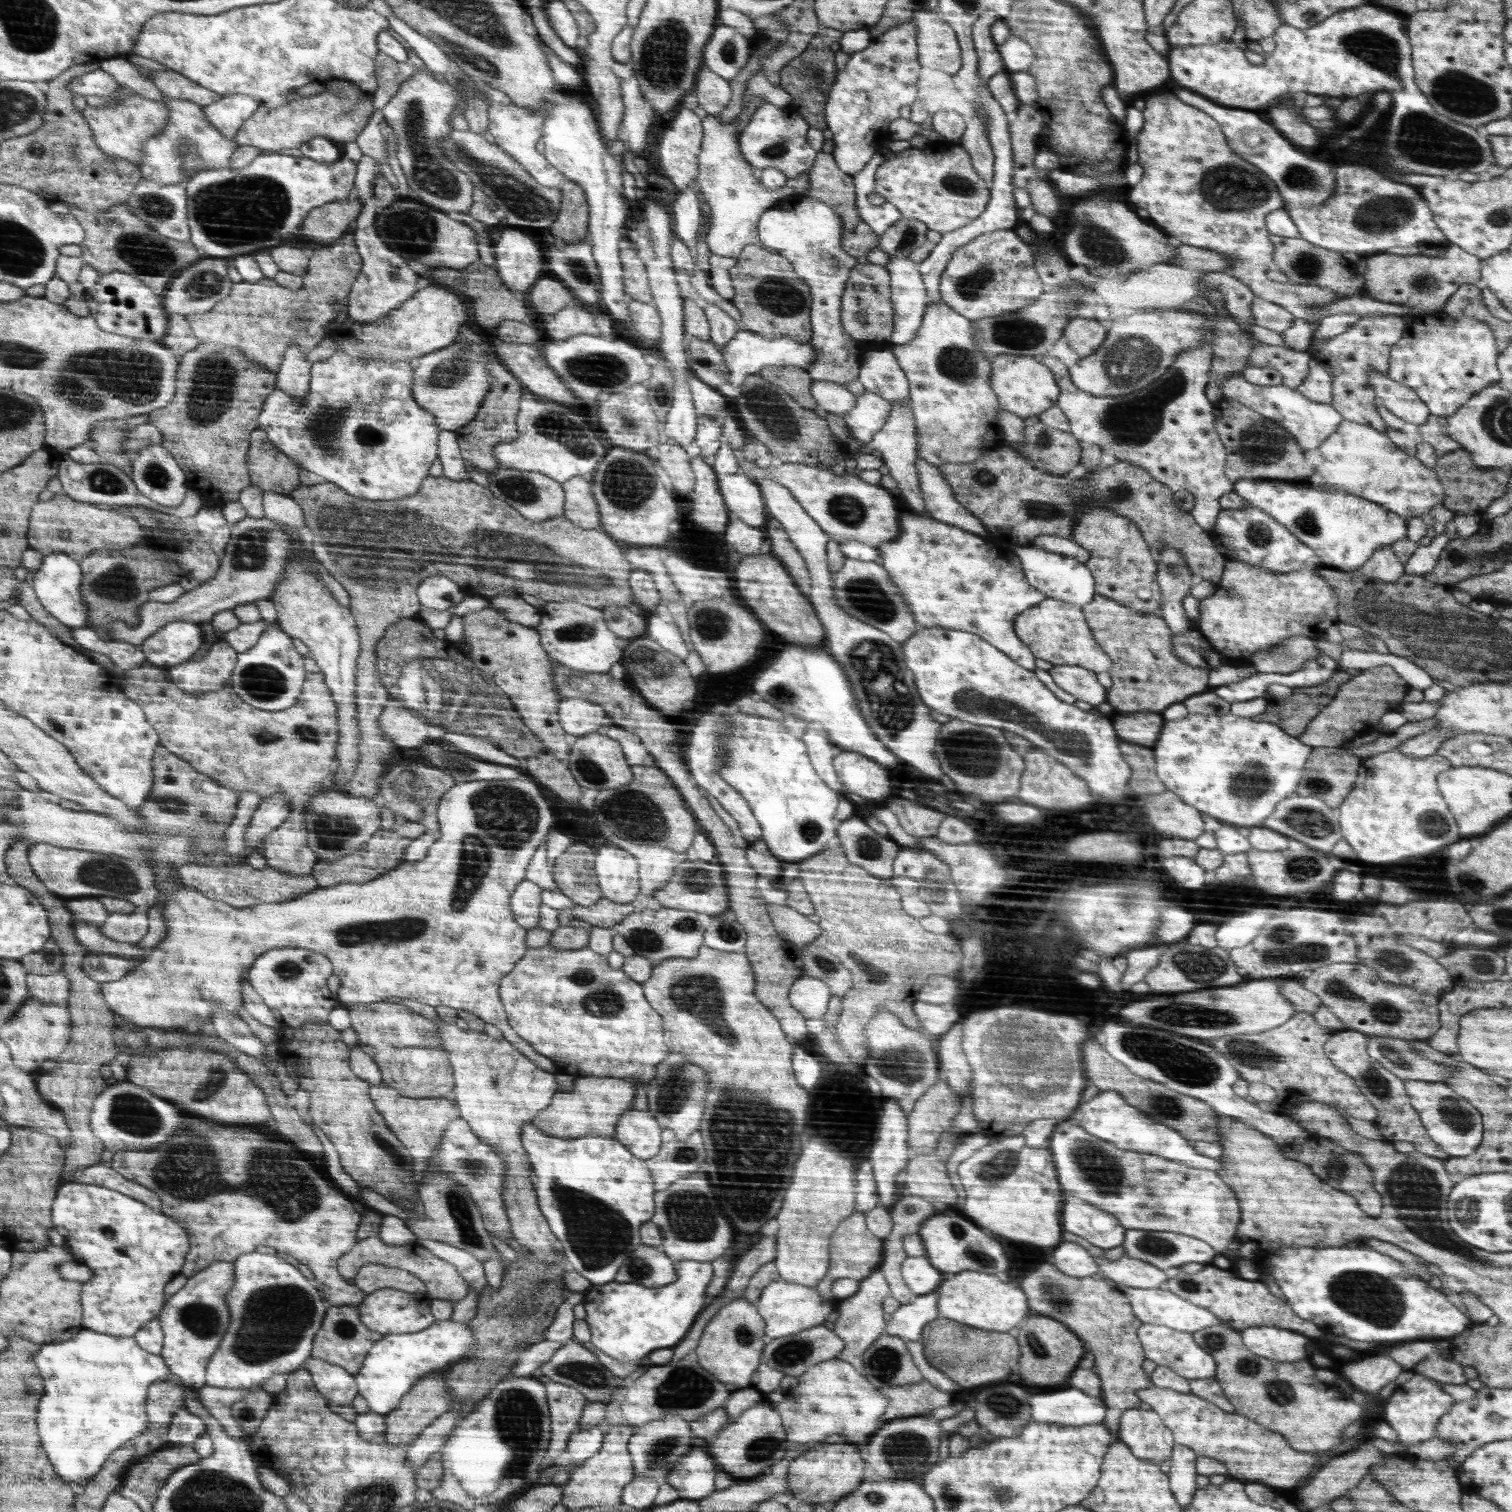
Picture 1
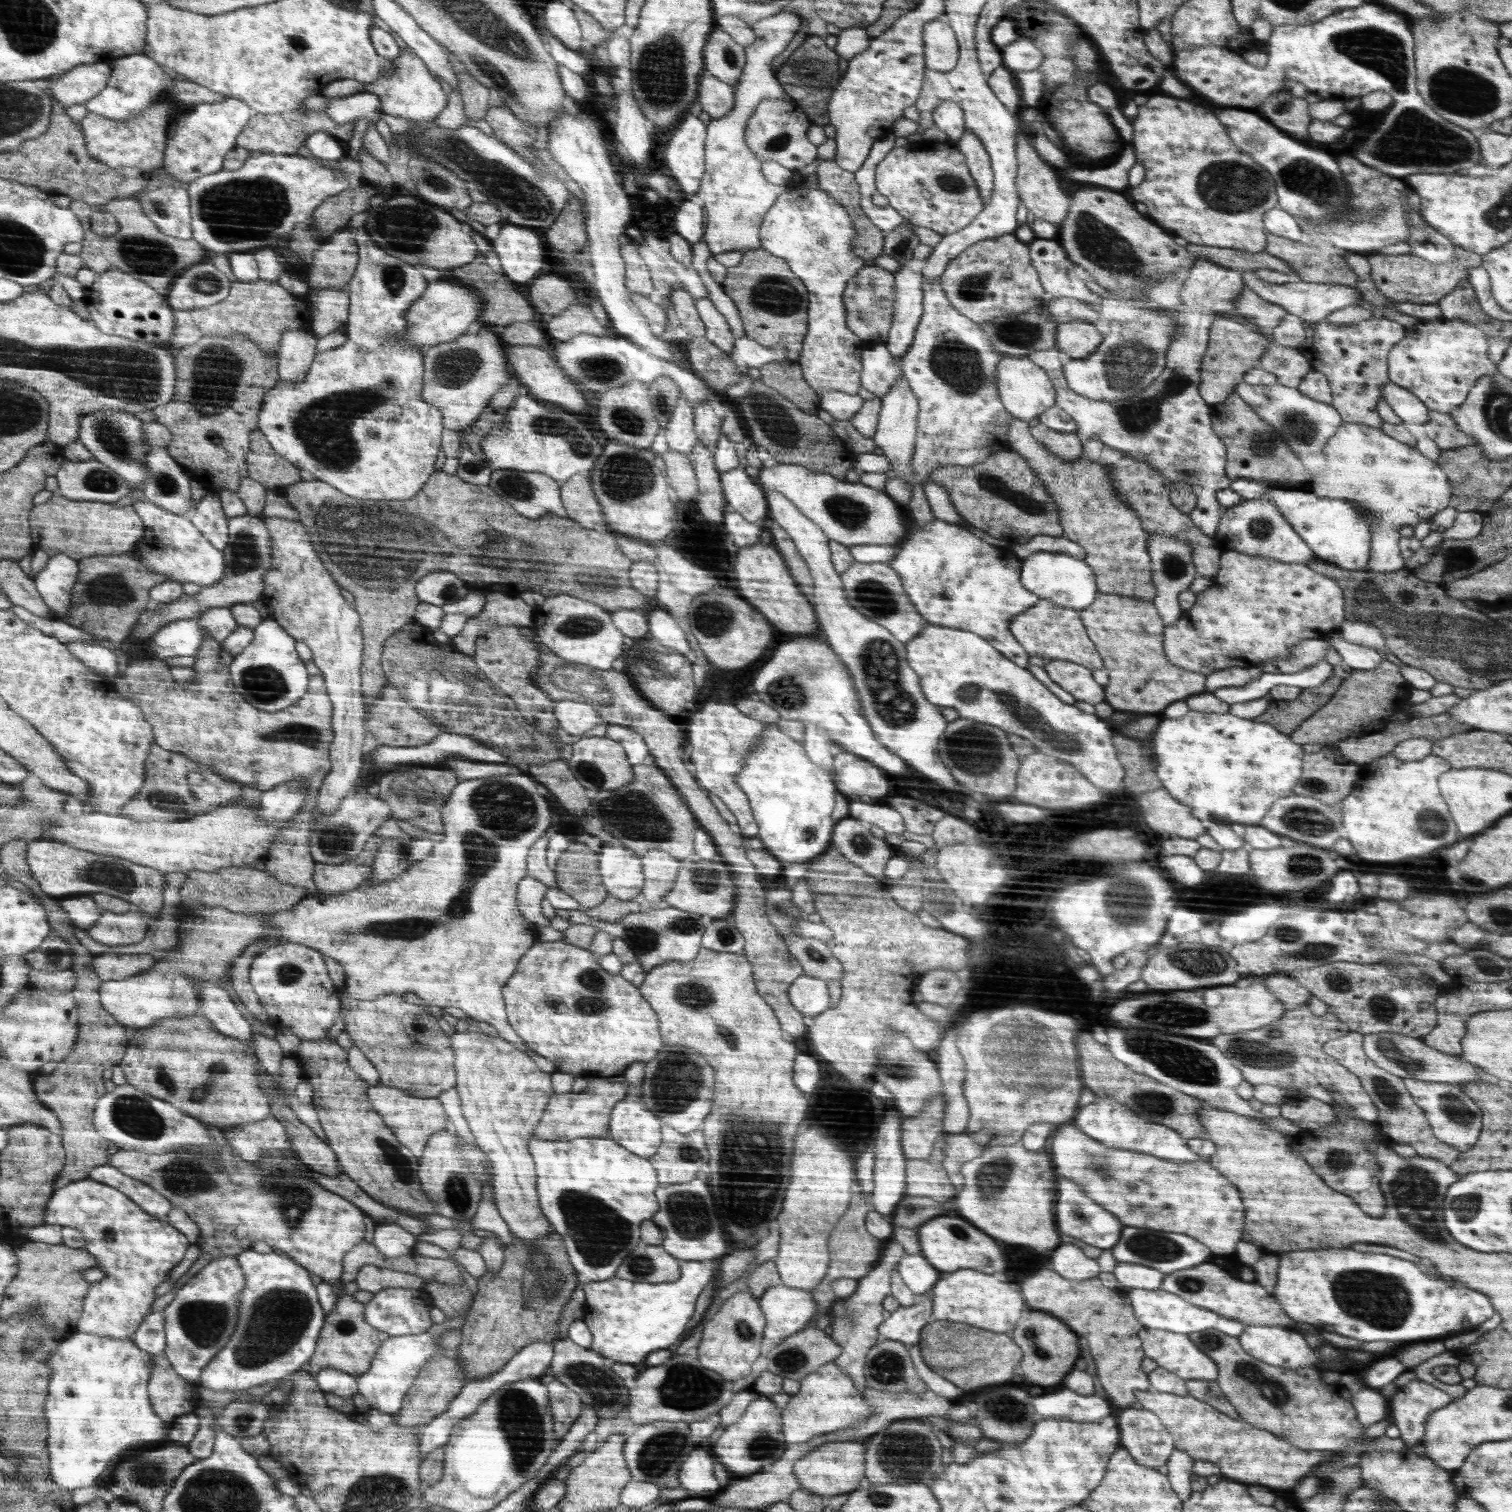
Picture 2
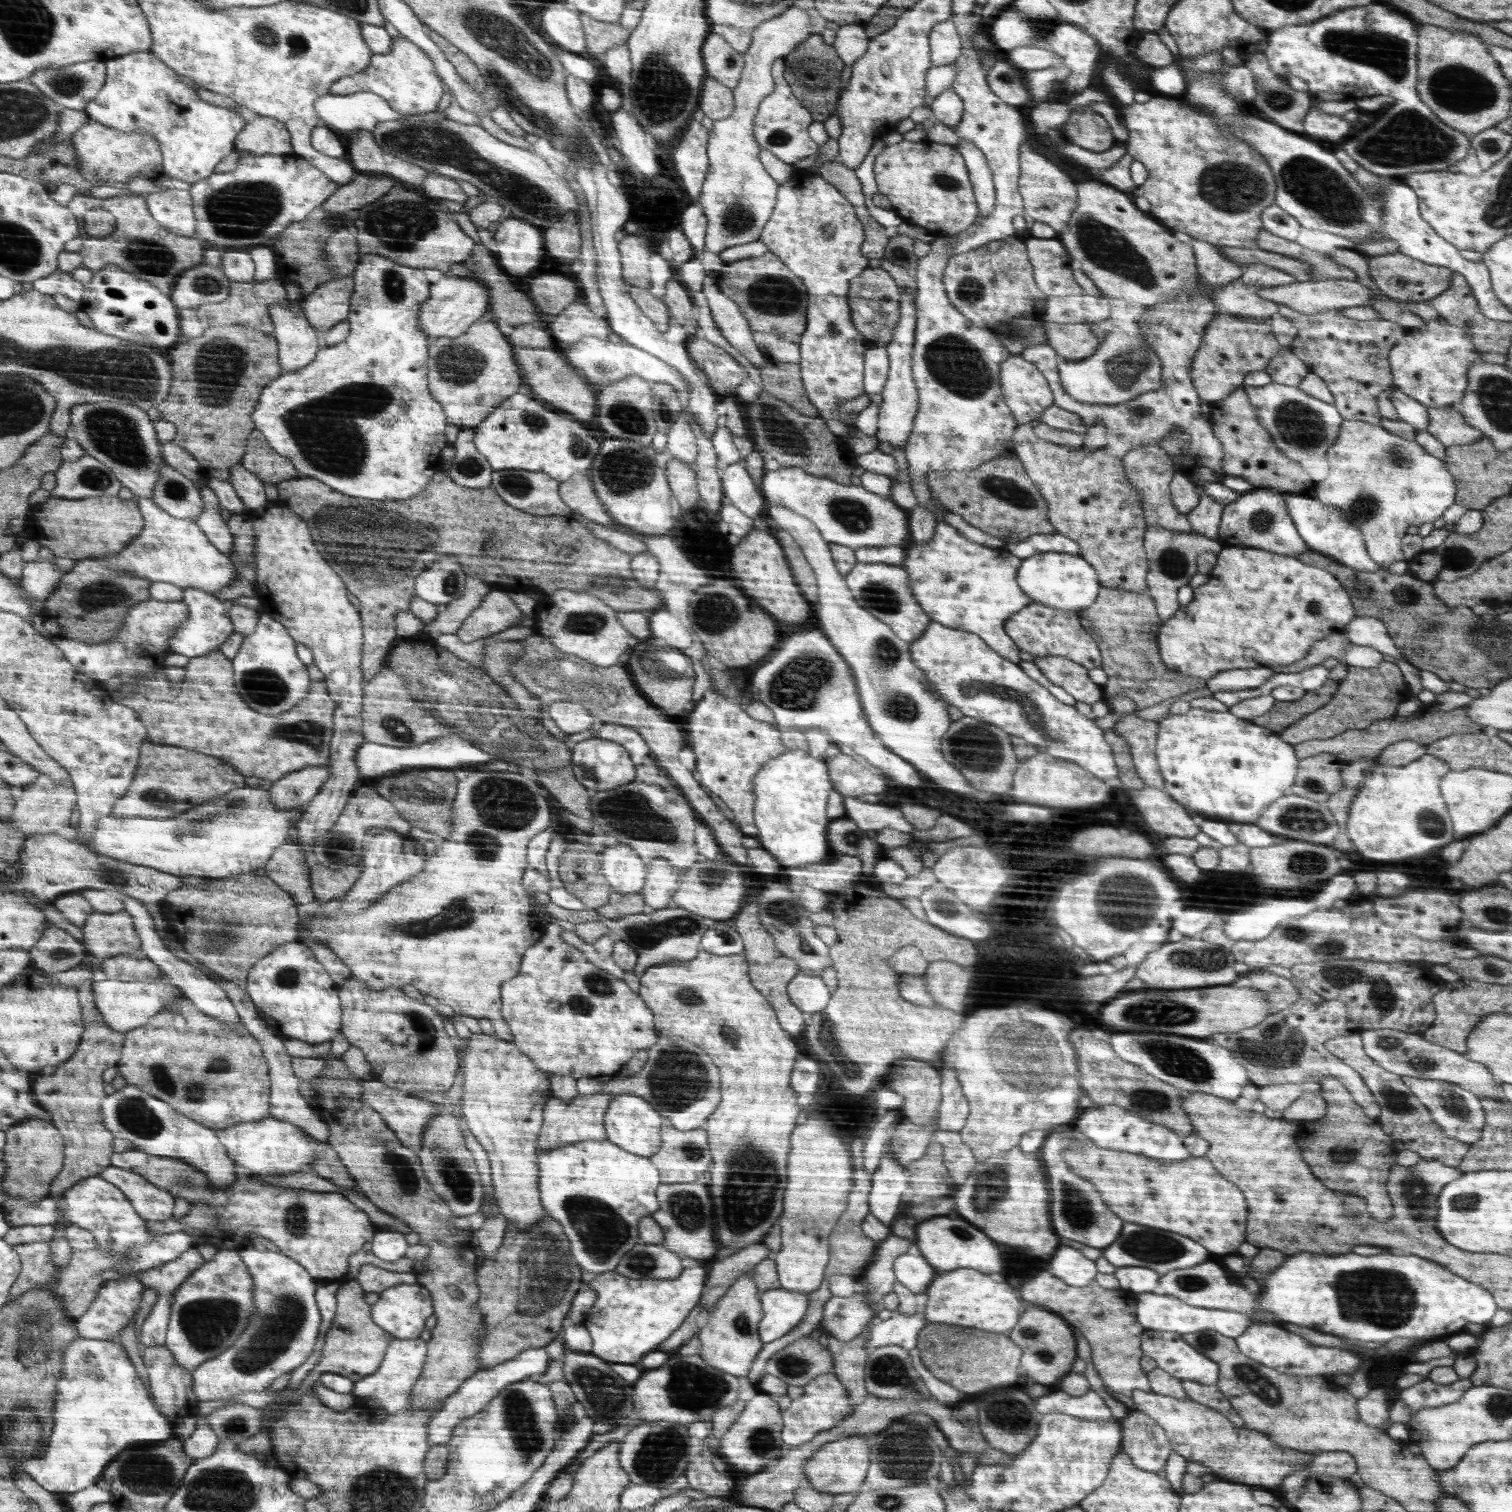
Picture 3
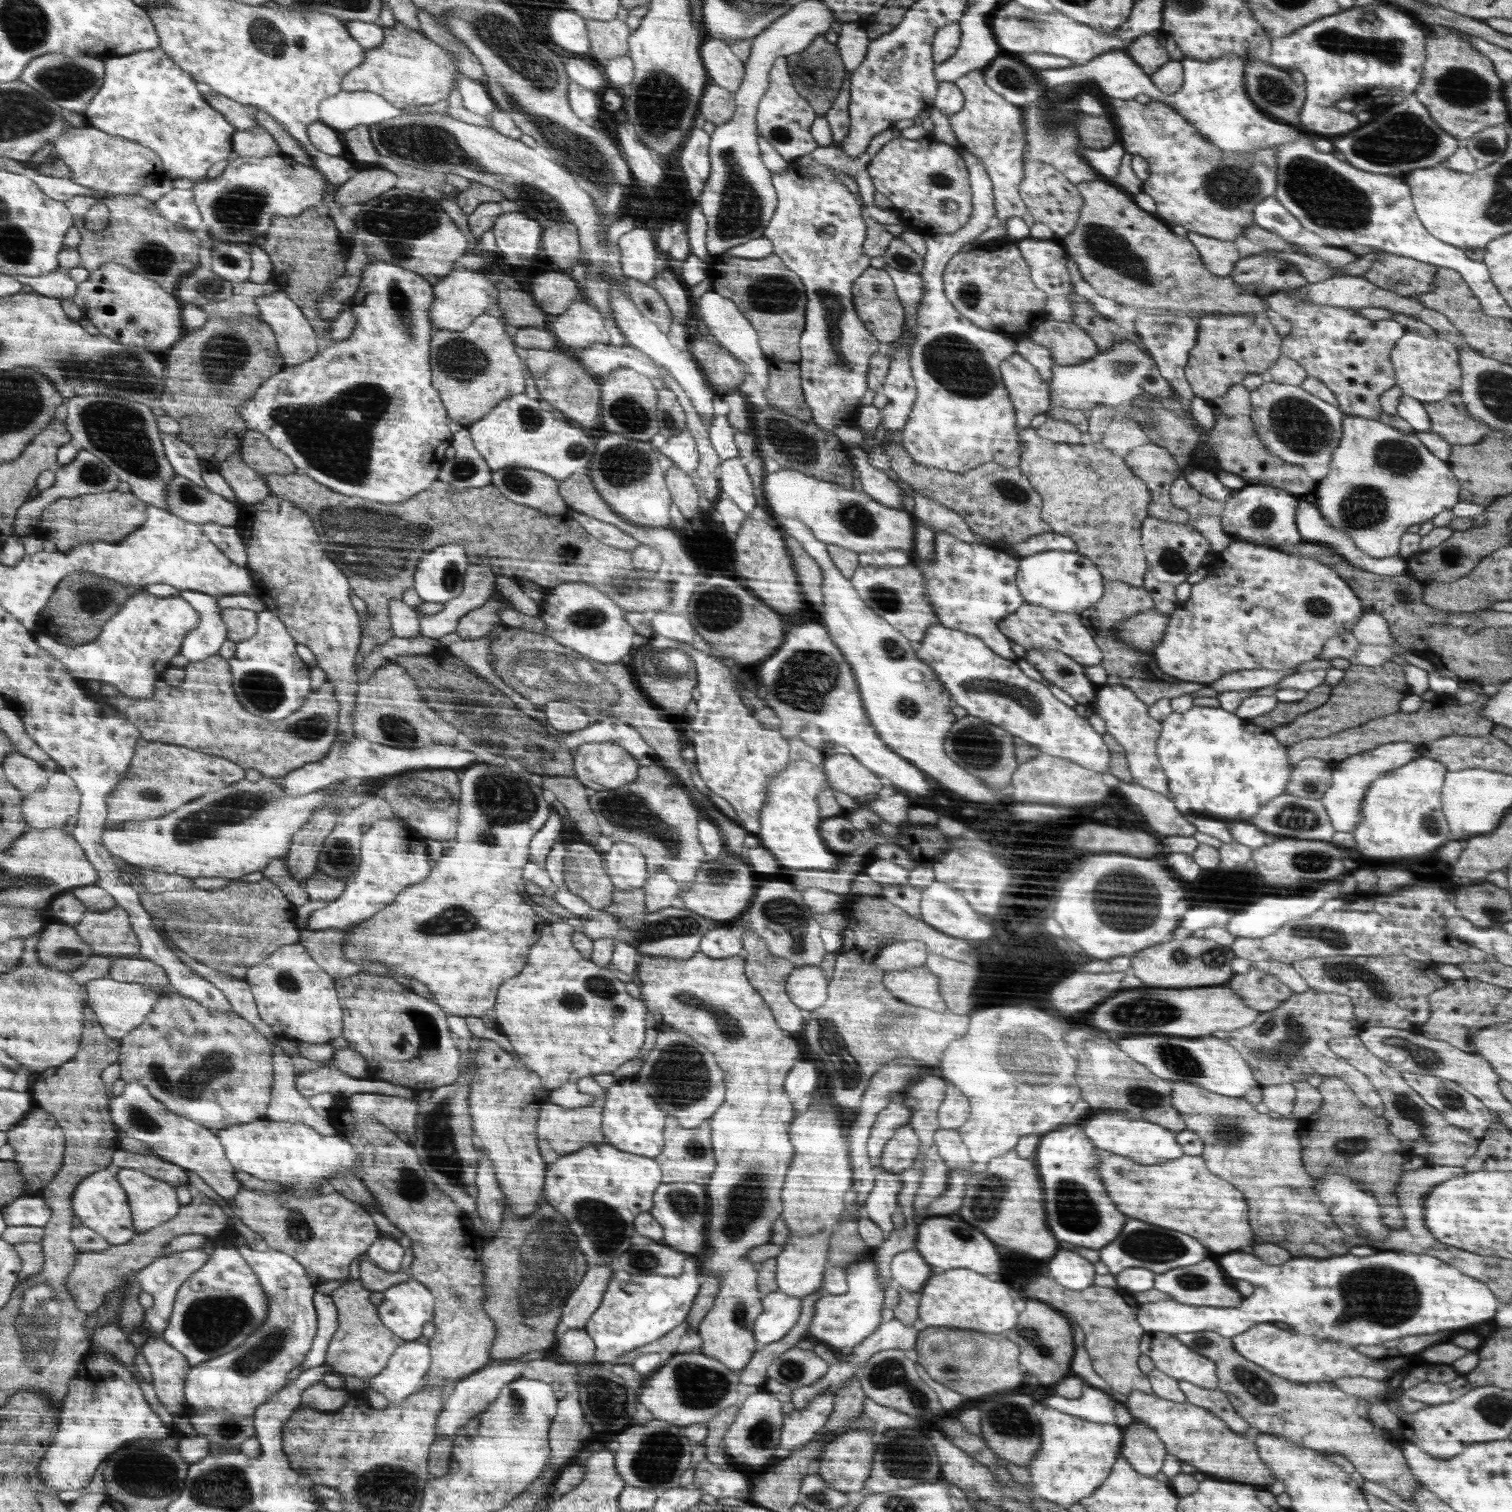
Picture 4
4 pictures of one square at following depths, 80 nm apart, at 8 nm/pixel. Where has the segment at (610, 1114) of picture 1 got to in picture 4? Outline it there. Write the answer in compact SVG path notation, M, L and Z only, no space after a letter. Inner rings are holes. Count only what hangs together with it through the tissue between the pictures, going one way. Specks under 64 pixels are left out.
M597 1098L595 1102L584 1108L562 1108L558 1104L546 1102L540 1107L536 1132L539 1137L539 1152L546 1164L552 1164L565 1154L571 1154L588 1145L604 1142L603 1135L603 1106L606 1100Z

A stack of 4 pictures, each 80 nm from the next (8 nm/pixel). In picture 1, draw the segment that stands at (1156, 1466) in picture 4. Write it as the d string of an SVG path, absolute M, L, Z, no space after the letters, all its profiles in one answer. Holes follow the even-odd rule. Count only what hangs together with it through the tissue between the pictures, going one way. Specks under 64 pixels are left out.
M1134 1407L1125 1410L1119 1420L1118 1436L1118 1440L1127 1444L1130 1452L1132 1452L1136 1458L1150 1460L1157 1465L1169 1460L1173 1446L1175 1445L1172 1431L1152 1409L1144 1410L1139 1407Z

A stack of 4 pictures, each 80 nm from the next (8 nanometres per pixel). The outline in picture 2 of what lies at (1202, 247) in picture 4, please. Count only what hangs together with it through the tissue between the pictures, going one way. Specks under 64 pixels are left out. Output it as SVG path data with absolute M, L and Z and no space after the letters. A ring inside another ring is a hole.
M1196 260L1196 264L1190 269L1190 274L1184 280L1184 286L1180 290L1180 303L1174 308L1168 308L1167 314L1175 316L1178 320L1178 331L1165 350L1165 367L1160 376L1142 392L1132 395L1123 400L1111 402L1096 401L1088 399L1082 395L1076 395L1068 385L1067 379L1063 375L1064 362L1071 359L1066 353L1062 353L1056 346L1031 352L1027 357L1040 365L1050 377L1054 390L1056 391L1056 405L1064 412L1067 412L1076 423L1078 434L1082 440L1099 438L1107 451L1118 449L1126 456L1148 461L1161 475L1169 478L1169 481L1187 482L1197 496L1197 503L1194 510L1189 513L1192 522L1206 535L1214 538L1221 519L1221 513L1226 512L1227 507L1222 506L1216 498L1216 492L1222 491L1230 486L1231 480L1226 474L1227 450L1220 437L1214 432L1214 422L1210 406L1200 397L1198 385L1200 382L1199 370L1201 367L1202 355L1207 351L1209 340L1209 329L1213 320L1219 312L1221 315L1229 315L1235 312L1236 300L1240 298L1242 290L1246 288L1242 274L1238 270L1224 268L1222 265L1214 264L1210 260Z

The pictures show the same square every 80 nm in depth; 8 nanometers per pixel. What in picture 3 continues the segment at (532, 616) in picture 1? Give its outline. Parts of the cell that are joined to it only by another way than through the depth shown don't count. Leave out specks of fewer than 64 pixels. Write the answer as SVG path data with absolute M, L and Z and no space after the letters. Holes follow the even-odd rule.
M494 588L480 603L478 608L475 608L466 620L460 625L460 628L455 632L462 642L469 643L478 639L485 639L490 635L502 632L511 626L518 625L517 622L522 618L528 618L520 611L520 608L510 599L510 596L504 591Z

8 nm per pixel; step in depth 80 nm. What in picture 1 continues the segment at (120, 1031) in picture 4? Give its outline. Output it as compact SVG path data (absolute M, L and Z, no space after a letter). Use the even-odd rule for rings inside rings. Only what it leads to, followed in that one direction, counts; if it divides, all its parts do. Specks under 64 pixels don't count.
M524 776L516 778L516 780L472 780L472 782L462 782L456 784L454 788L450 788L445 792L438 804L437 816L439 822L439 830L436 840L430 847L425 859L414 862L404 861L396 866L392 871L388 871L368 882L354 884L345 883L329 888L318 888L310 893L303 894L294 900L288 902L275 902L274 904L258 904L247 906L246 908L236 908L234 905L226 904L222 900L212 900L211 897L204 895L196 888L186 886L182 883L180 874L177 877L174 871L178 871L174 864L161 864L151 860L151 854L145 854L147 864L152 868L155 874L155 883L159 887L159 892L166 893L166 903L164 904L164 918L168 927L168 932L163 941L158 943L151 950L150 954L144 958L136 969L128 973L128 976L122 977L111 983L103 983L102 992L105 994L108 1008L115 1014L123 1016L128 1022L136 1022L140 1027L152 1028L200 1028L204 1022L210 1020L212 1016L212 1006L226 1006L228 1010L238 1014L238 1006L242 1004L242 996L240 996L240 980L238 976L242 976L242 972L250 972L256 959L266 951L271 951L275 948L292 947L292 948L307 948L323 953L331 959L334 965L334 972L340 979L340 988L337 990L337 998L340 1004L355 1005L355 1004L370 1004L379 1003L386 1000L413 999L428 1006L437 1007L440 1005L450 1006L456 1010L468 1010L481 1018L485 1023L496 1026L502 1031L503 1038L511 1041L520 1052L525 1053L532 1060L536 1060L536 1064L540 1068L544 1068L546 1072L556 1072L557 1066L547 1056L542 1056L542 1053L537 1053L532 1045L524 1040L514 1029L511 1028L510 1022L507 1021L506 1009L503 1007L503 1002L500 1002L499 988L501 987L500 980L506 978L507 974L514 970L520 958L527 954L526 952L526 930L520 930L520 924L515 920L515 916L511 909L511 896L515 893L516 888L525 880L525 872L530 859L540 843L544 843L546 834L554 822L554 814L548 806L548 802L544 800L544 796L538 792L536 784Z

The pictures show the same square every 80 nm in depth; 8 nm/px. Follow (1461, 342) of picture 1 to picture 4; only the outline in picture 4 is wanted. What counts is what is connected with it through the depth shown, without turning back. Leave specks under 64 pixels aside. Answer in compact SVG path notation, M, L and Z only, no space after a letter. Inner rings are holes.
M1407 330L1392 349L1390 360L1395 370L1396 386L1402 389L1403 395L1422 404L1440 402L1460 388L1461 366L1457 346L1442 339L1440 334L1428 338L1417 331Z

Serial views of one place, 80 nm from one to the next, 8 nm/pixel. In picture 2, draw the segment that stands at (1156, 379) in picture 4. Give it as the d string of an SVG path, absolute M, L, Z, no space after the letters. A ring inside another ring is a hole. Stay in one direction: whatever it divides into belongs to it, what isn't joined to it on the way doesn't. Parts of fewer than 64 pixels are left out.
M1167 311L1164 314L1144 312L1138 320L1128 324L1112 322L1110 334L1104 336L1090 356L1064 362L1063 375L1067 385L1076 395L1096 401L1111 402L1136 395L1150 386L1164 370L1165 350L1176 334L1180 334L1178 320Z

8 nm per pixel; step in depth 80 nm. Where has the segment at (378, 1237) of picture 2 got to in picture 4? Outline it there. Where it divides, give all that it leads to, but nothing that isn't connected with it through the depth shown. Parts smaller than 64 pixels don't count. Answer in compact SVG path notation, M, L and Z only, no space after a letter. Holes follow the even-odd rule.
M380 1236L365 1254L370 1263L392 1274L392 1272L399 1272L401 1261L406 1253L398 1240Z

